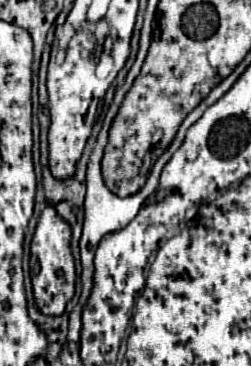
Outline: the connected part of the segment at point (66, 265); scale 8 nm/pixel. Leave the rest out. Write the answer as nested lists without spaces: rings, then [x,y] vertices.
[[[46,205],[42,211],[36,233],[32,237],[32,257],[30,257],[30,275],[32,275],[32,287],[34,287],[34,299],[36,307],[42,315],[58,317],[64,313],[66,303],[74,297],[76,287],[76,269],[74,269],[74,257],[70,251],[70,225],[58,217],[58,213]]]

